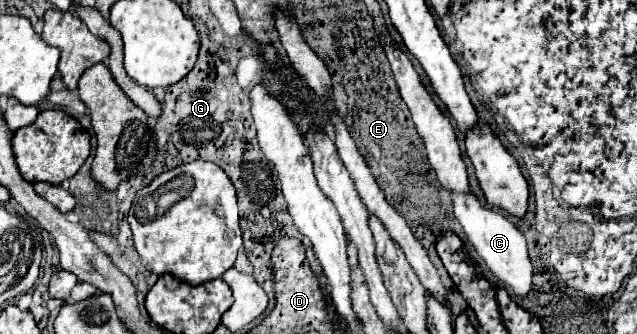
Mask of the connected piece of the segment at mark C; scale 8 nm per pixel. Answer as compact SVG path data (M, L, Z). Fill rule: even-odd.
M472 192L452 194L452 202L454 202L456 220L462 224L476 256L486 264L488 272L492 274L494 284L506 284L514 296L526 298L528 292L532 290L532 264L528 258L526 240L520 234L520 230L506 216L490 208L484 208Z

